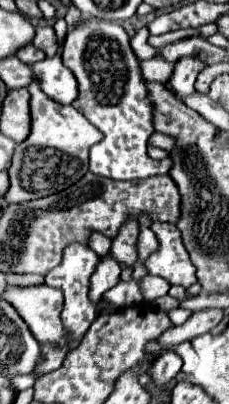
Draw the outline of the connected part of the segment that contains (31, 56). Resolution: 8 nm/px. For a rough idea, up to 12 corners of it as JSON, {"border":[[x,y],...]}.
{"border":[[35,46],[19,50],[17,58],[25,64],[43,60],[45,54]]}

